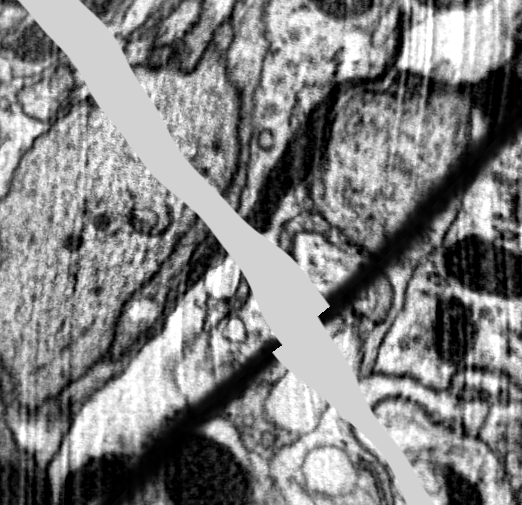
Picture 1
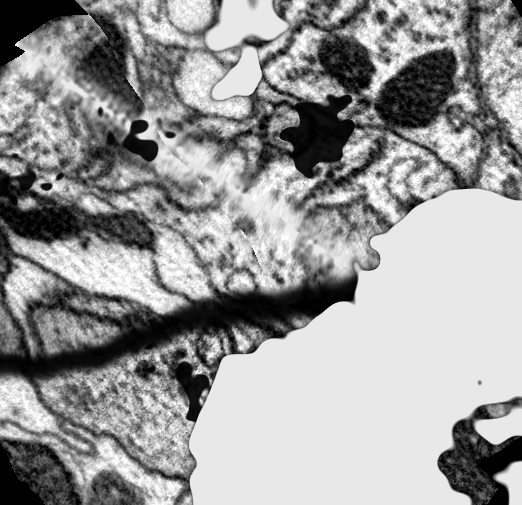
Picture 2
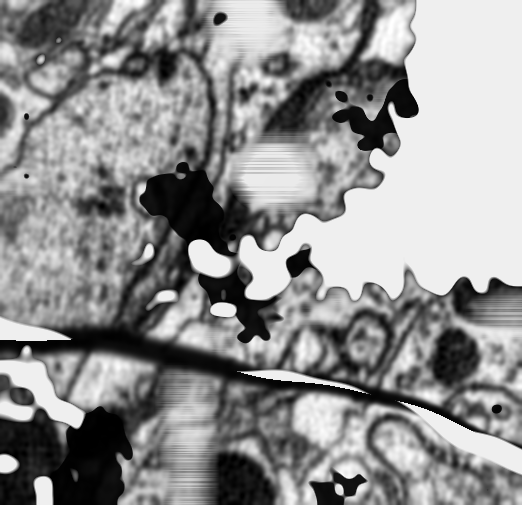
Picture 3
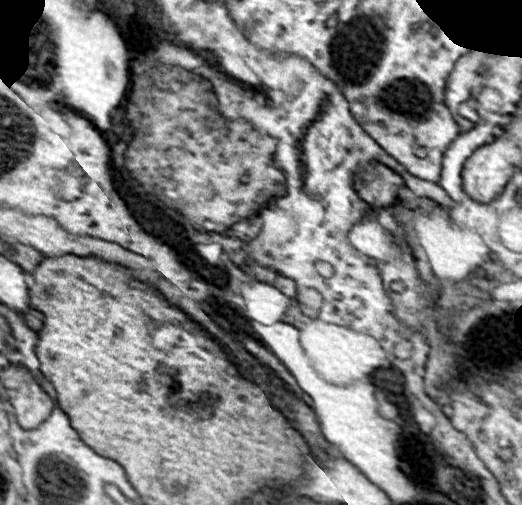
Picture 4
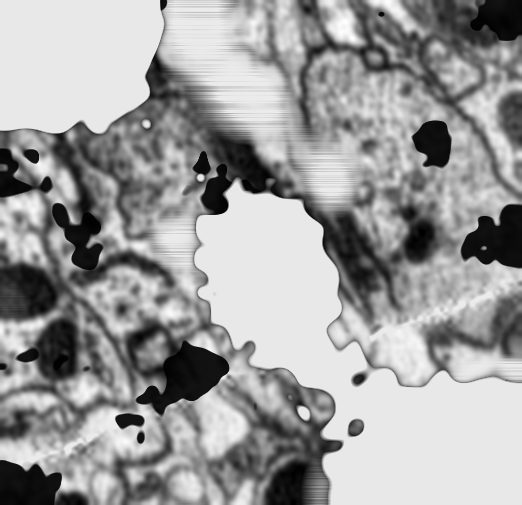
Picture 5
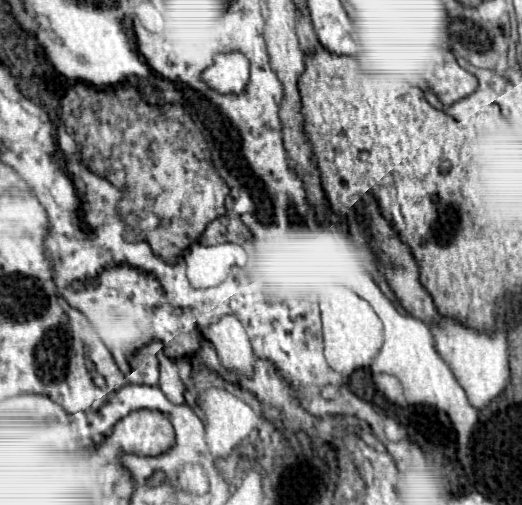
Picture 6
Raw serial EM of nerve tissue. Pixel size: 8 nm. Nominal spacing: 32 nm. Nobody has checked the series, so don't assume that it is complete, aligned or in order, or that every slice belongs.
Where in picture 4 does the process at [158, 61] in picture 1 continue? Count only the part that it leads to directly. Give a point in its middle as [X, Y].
[34, 319]

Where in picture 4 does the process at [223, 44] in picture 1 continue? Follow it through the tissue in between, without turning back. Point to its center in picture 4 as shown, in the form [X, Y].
[28, 259]

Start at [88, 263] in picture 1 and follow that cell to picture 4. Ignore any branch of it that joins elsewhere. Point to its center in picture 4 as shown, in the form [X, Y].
[195, 437]

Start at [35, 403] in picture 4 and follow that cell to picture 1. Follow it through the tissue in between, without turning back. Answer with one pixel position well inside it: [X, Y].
[40, 102]

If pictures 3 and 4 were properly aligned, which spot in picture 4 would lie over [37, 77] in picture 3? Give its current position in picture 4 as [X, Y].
[28, 420]

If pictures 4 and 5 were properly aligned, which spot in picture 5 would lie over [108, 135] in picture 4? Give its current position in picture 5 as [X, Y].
[159, 71]

